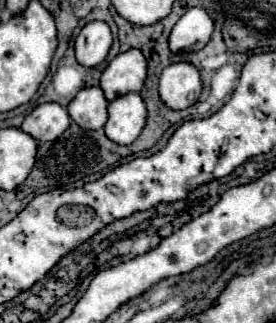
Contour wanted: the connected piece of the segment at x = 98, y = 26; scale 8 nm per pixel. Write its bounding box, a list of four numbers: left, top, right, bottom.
[74,21,112,67]

